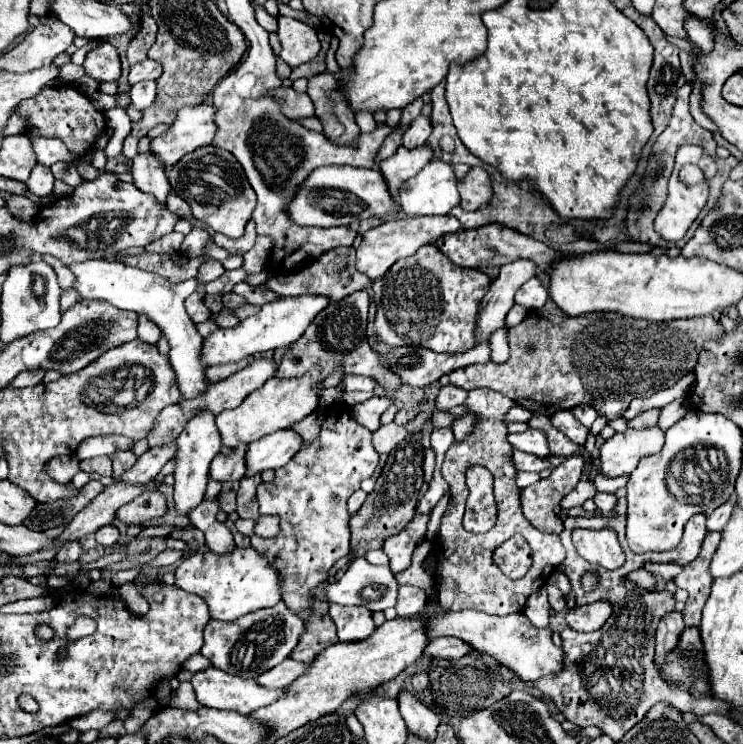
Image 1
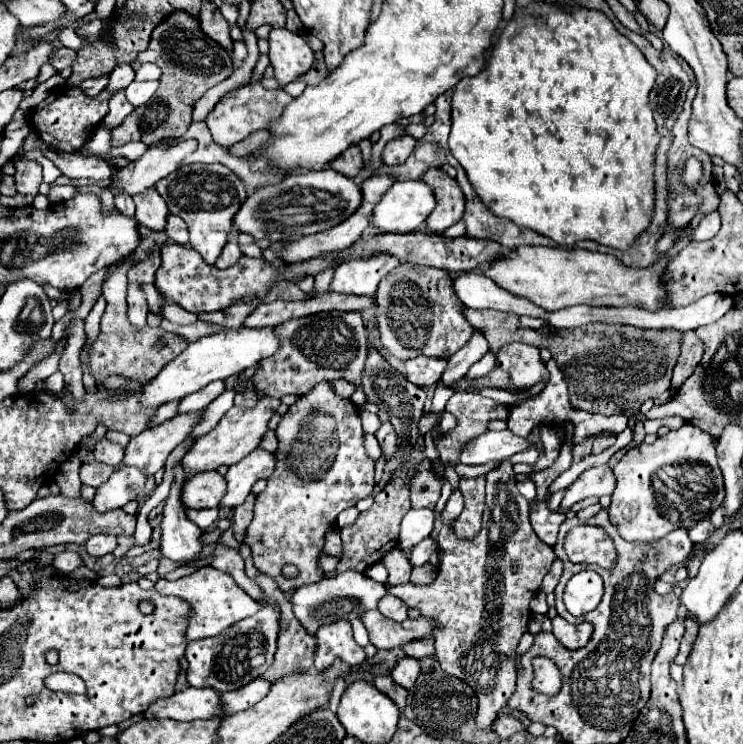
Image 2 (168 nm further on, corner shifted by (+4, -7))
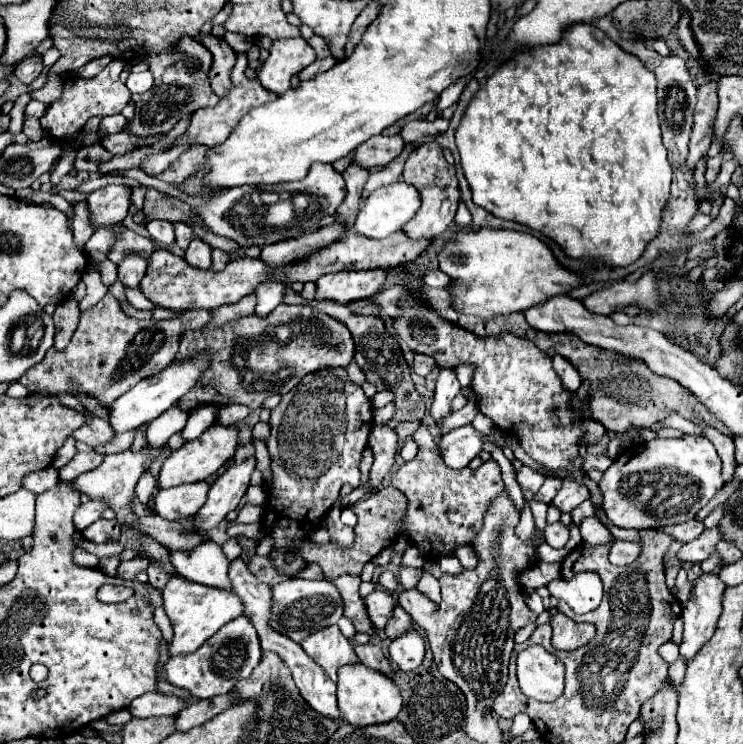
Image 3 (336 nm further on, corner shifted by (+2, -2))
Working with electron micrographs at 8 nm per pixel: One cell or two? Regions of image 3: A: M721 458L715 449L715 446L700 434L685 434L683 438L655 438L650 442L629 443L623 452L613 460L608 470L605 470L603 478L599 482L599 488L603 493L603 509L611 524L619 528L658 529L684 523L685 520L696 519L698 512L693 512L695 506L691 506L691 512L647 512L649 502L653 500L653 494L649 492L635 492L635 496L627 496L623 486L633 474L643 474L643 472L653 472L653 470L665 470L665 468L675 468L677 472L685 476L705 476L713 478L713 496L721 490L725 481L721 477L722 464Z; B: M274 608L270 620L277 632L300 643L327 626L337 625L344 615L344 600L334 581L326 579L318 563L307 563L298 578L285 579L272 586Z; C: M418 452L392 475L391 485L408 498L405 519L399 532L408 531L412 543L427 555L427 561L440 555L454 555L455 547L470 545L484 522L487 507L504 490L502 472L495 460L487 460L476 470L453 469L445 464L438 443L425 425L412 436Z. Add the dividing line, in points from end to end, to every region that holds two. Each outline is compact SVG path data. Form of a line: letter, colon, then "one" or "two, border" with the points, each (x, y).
A: one
B: two, border (298, 577), (312, 579), (325, 579)
C: one

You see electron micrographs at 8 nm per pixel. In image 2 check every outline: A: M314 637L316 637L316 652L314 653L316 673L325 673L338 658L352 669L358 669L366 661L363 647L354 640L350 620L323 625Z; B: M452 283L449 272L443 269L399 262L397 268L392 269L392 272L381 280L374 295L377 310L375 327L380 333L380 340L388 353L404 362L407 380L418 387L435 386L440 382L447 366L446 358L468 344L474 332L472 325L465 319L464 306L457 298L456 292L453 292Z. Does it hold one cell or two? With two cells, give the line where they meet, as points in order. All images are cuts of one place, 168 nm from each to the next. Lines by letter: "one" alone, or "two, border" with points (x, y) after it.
A: one
B: two, border (445, 359), (420, 354), (403, 361)

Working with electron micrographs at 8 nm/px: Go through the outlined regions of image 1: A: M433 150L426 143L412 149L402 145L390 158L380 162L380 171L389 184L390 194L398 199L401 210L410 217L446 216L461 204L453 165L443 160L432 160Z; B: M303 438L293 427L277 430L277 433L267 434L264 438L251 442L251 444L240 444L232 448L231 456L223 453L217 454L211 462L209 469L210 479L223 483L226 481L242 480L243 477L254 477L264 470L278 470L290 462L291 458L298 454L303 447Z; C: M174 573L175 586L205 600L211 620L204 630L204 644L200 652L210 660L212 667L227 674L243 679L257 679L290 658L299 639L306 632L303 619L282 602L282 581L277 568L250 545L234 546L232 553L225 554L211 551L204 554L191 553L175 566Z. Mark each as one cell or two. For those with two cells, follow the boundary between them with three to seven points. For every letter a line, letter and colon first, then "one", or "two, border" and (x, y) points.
A: two, border (432, 161), (429, 161), (397, 191), (398, 198)
B: two, border (248, 444), (244, 454), (245, 476)
C: two, border (281, 601), (240, 615), (234, 620), (211, 619)

